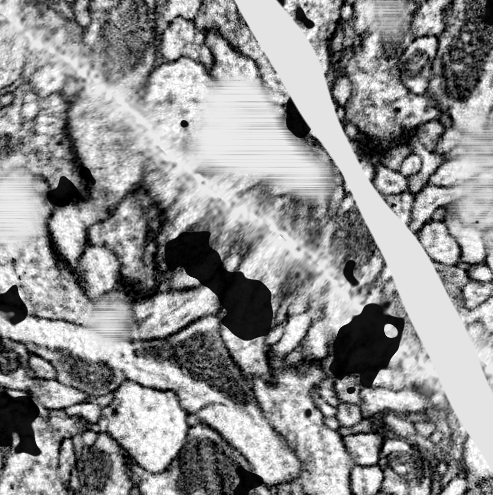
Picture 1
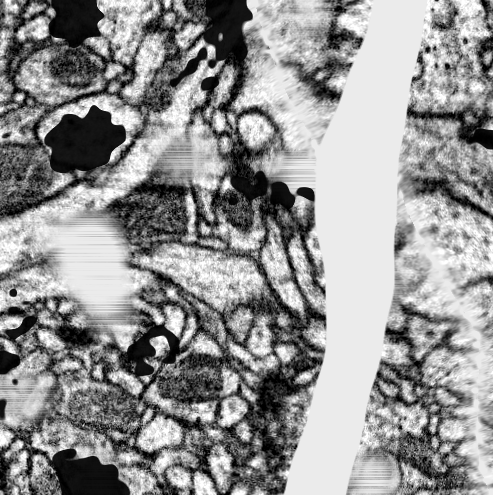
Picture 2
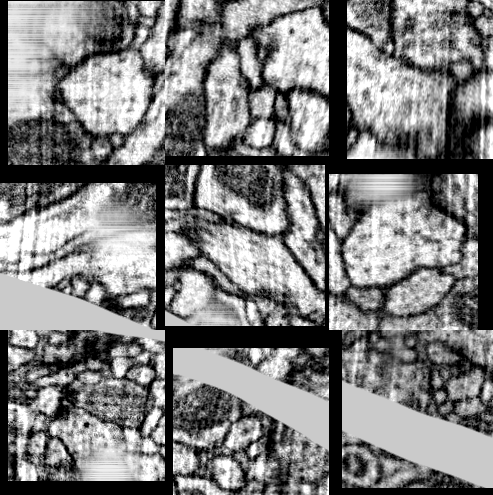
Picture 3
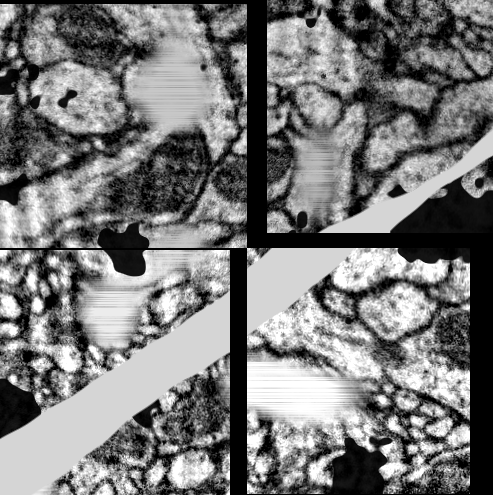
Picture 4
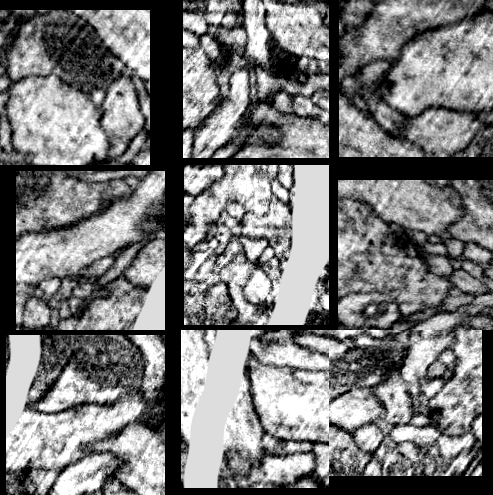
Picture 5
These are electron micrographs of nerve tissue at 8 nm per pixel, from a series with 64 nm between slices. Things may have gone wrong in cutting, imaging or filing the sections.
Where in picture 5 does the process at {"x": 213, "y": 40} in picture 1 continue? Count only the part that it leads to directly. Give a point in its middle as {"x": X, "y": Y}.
{"x": 441, "y": 134}

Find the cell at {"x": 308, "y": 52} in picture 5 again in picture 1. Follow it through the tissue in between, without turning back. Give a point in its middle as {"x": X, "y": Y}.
{"x": 6, "y": 49}

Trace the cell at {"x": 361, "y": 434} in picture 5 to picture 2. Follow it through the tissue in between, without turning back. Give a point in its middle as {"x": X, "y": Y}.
{"x": 179, "y": 478}

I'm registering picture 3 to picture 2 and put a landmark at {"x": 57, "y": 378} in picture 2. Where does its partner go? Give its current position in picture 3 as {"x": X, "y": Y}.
{"x": 69, "y": 379}

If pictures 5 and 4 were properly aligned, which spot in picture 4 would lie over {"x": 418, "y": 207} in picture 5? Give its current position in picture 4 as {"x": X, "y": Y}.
{"x": 367, "y": 358}

